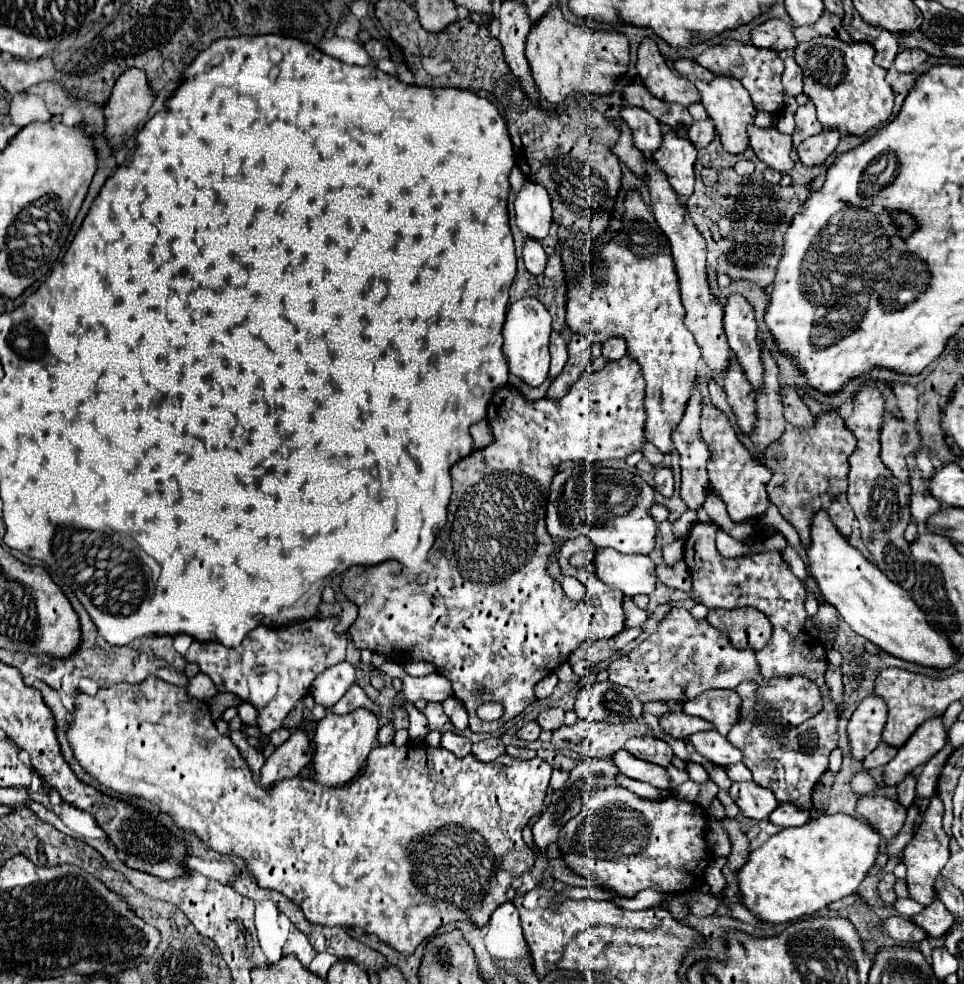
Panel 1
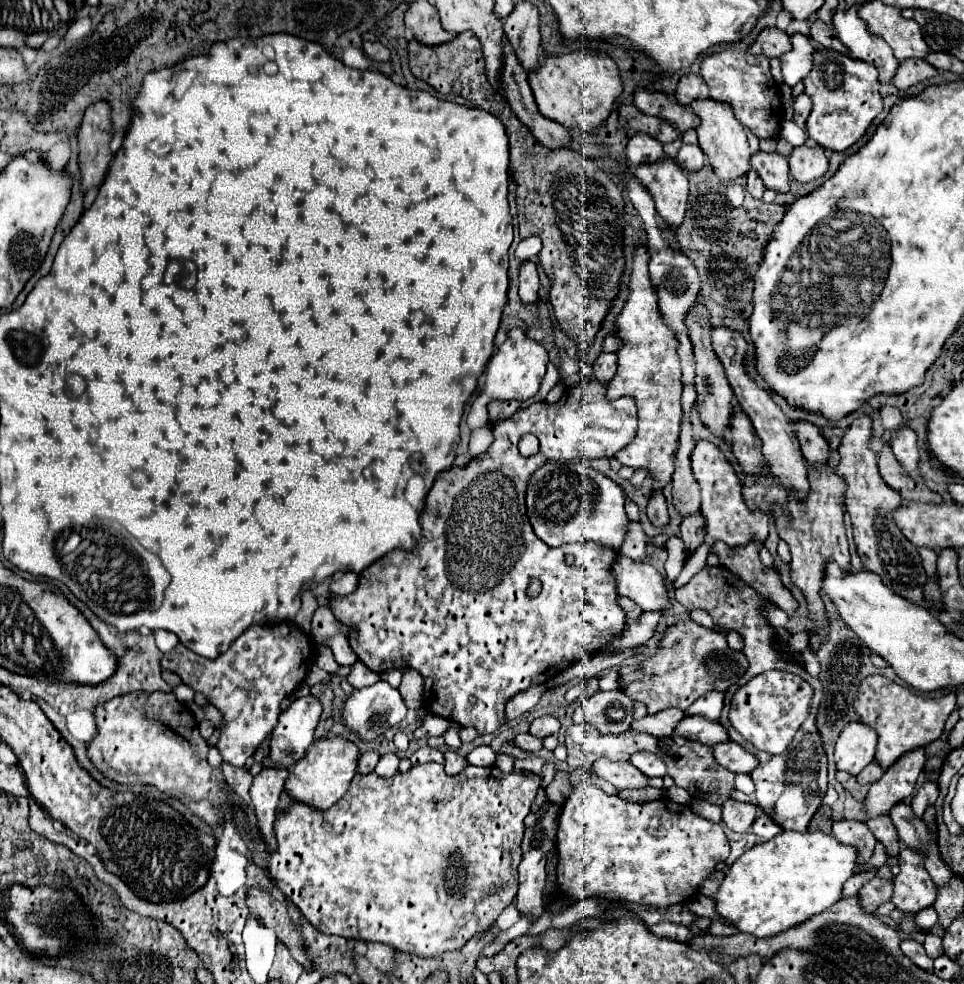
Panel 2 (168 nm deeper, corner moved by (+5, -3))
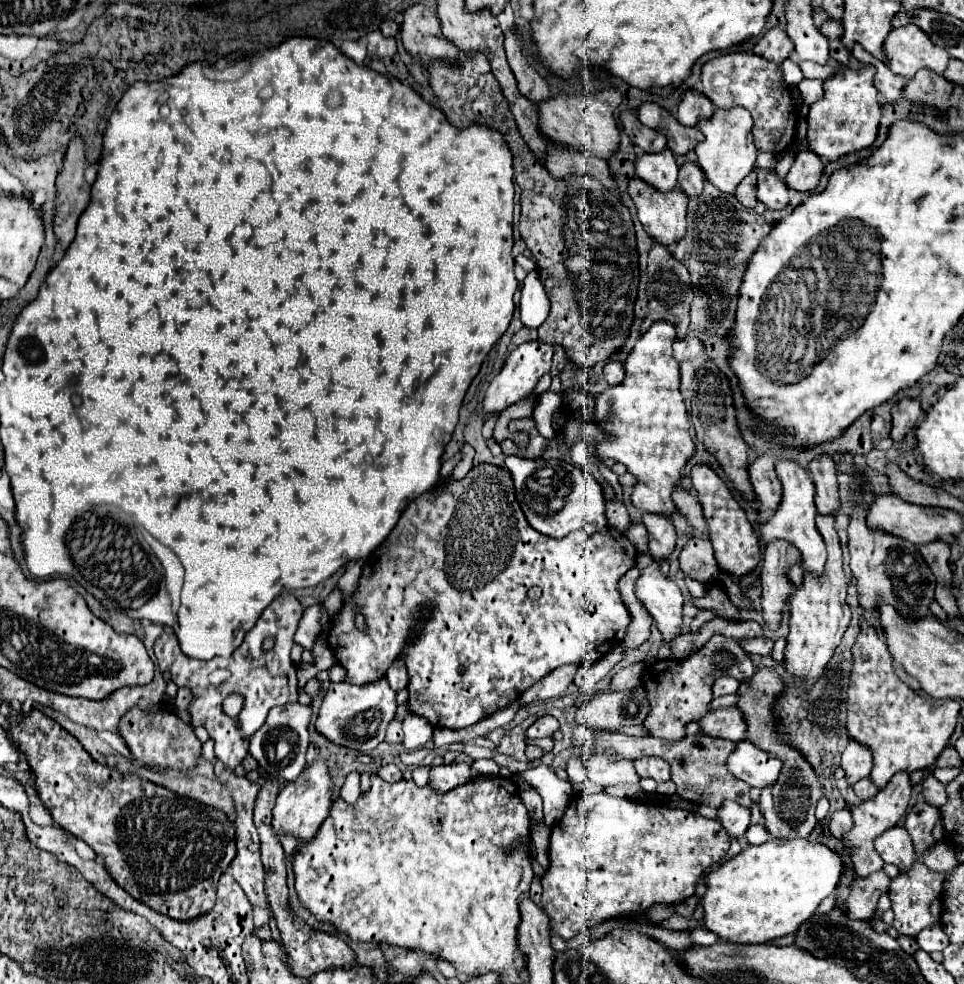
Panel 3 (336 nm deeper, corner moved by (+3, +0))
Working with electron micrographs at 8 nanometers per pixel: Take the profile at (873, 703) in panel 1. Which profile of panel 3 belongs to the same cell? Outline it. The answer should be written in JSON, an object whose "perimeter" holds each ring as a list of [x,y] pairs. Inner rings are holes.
{"perimeter":[[[848,739],[848,745],[842,753],[842,769],[846,771],[846,779],[850,785],[864,779],[872,771],[872,753],[870,747],[856,743],[854,739]]]}

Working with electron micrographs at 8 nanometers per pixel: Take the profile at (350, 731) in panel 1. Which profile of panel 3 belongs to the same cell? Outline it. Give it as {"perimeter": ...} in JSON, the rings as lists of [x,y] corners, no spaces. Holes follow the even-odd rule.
{"perimeter":[[[320,759],[316,763],[312,763],[302,777],[298,777],[298,781],[288,781],[286,787],[278,793],[276,799],[276,807],[274,807],[274,819],[272,825],[276,829],[278,835],[282,833],[292,833],[298,839],[312,839],[314,833],[318,831],[318,827],[322,825],[322,821],[328,817],[330,807],[332,807],[332,793],[334,793],[334,781],[332,781],[332,773],[328,767],[326,759]]]}

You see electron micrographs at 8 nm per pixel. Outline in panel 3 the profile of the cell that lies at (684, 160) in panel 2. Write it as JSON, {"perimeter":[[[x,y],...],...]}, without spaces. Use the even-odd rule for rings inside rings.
{"perimeter":[[[686,161],[682,167],[680,167],[680,175],[678,175],[678,187],[694,197],[702,191],[704,187],[704,173],[702,169],[698,169],[698,165],[694,161]]]}

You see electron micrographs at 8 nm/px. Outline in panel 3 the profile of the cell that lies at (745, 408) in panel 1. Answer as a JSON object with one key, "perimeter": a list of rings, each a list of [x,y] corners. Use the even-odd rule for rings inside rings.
{"perimeter":[[[758,455],[748,467],[750,483],[754,487],[754,493],[756,493],[758,501],[762,503],[762,507],[772,509],[772,511],[778,507],[778,503],[782,499],[782,485],[776,477],[774,465],[776,465],[774,457]]]}

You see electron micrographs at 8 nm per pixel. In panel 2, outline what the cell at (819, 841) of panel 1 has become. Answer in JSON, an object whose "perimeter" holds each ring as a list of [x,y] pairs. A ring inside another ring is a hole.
{"perimeter":[[[780,832],[764,844],[752,846],[744,852],[726,872],[714,902],[716,914],[728,924],[736,926],[740,932],[752,934],[756,938],[776,936],[788,928],[794,928],[814,914],[828,910],[836,900],[840,900],[842,884],[856,870],[856,848],[838,842],[834,836],[824,832]]]}

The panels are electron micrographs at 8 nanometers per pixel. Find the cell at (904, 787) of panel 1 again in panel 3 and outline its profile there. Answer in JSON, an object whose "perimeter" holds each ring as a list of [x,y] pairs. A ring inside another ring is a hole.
{"perimeter":[[[920,803],[914,805],[912,810],[906,817],[906,831],[912,839],[914,851],[922,857],[922,853],[926,853],[926,849],[932,849],[938,841],[932,835],[934,825],[940,821],[940,811],[938,807],[929,805],[928,803]]]}

